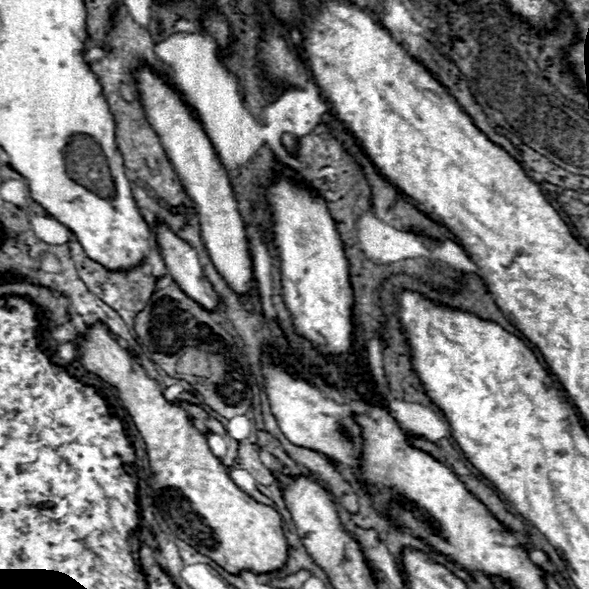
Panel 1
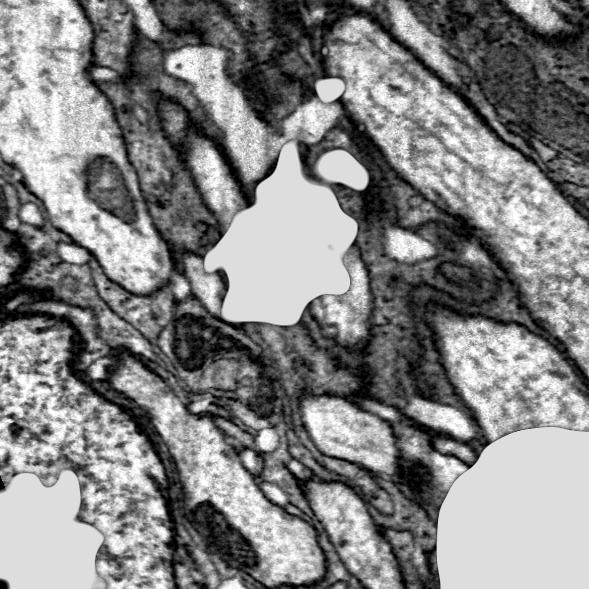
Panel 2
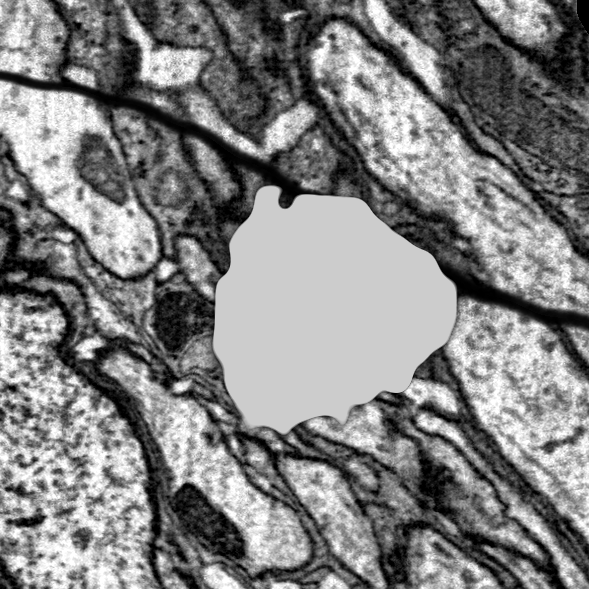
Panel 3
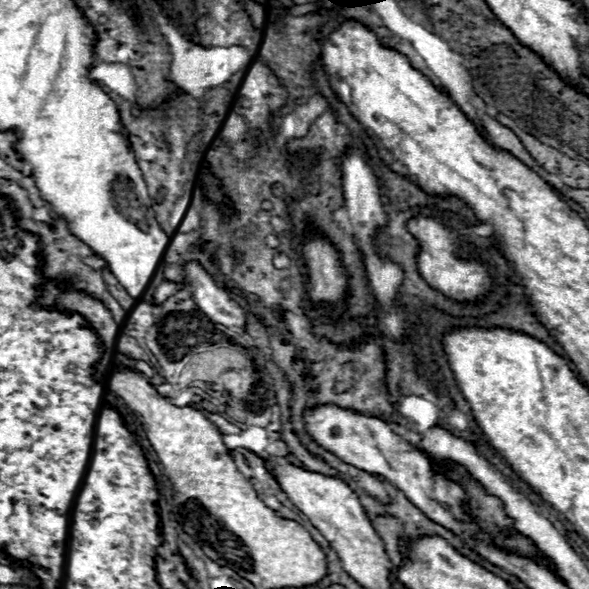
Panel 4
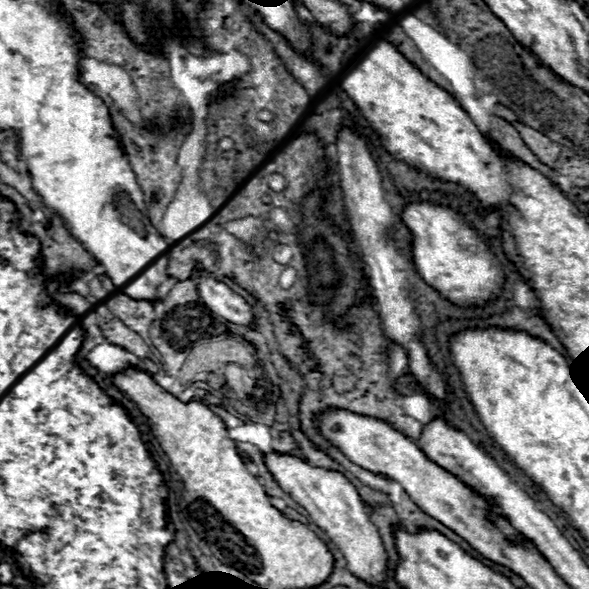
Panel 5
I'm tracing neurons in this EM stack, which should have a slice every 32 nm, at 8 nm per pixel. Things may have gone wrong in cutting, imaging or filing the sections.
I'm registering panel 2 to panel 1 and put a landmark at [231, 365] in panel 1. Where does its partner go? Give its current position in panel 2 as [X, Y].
[257, 377]

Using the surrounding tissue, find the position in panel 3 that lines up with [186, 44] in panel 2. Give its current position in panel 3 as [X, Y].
[164, 46]

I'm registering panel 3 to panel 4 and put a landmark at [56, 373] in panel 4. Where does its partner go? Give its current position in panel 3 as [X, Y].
[29, 352]

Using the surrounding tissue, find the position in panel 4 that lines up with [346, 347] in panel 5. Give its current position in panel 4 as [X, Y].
[345, 351]

